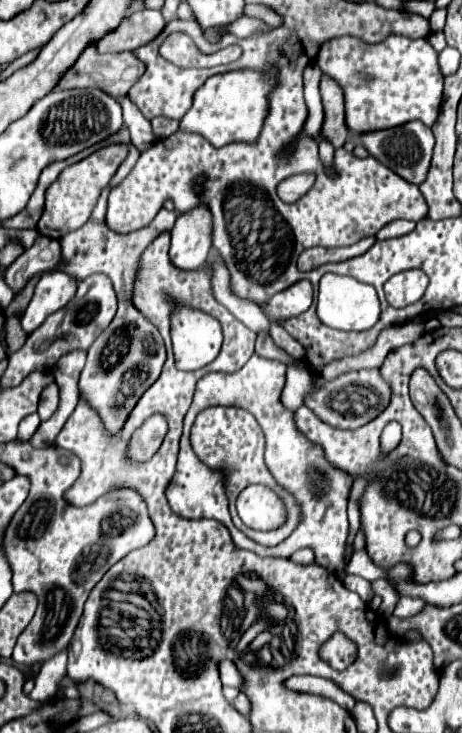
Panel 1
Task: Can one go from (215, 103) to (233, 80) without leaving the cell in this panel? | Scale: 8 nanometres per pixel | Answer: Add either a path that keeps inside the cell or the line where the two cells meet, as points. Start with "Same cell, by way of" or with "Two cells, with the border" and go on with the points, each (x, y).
Same cell, by way of (229, 94)

